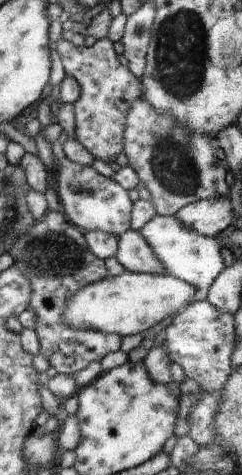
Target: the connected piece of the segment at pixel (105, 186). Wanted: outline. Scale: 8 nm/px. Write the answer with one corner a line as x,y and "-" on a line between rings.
66,157
61,158
59,163
55,162
51,176
64,214
72,224
85,231
104,231
117,237
130,228
132,202
127,189
115,180
103,176
91,165
75,164

